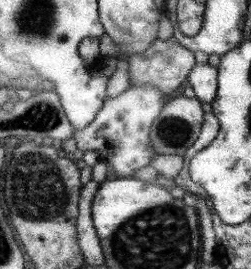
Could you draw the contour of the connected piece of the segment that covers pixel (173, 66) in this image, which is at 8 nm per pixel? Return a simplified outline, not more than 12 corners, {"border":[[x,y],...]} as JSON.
{"border":[[174,37],[131,54],[129,83],[171,96],[197,65]]}

